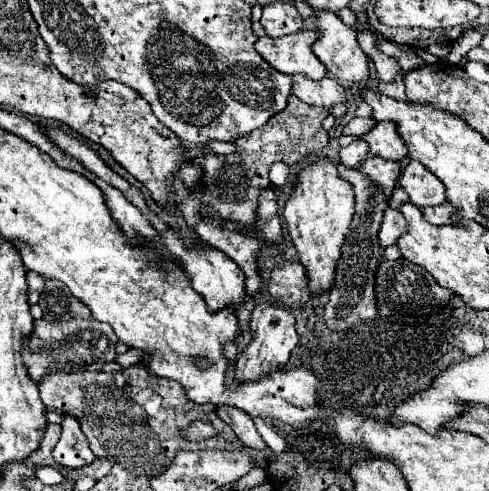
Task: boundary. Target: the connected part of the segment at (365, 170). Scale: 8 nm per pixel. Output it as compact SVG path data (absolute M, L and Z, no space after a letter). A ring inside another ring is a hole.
M367 158L359 166L361 174L369 176L373 180L373 184L377 184L381 188L381 192L387 196L387 200L391 198L391 192L393 192L395 184L397 184L399 168L401 168L401 164L389 162L385 158Z

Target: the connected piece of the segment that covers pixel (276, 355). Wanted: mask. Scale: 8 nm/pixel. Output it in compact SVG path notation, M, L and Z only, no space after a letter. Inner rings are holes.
M267 300L257 302L255 308L253 308L251 334L253 334L253 338L251 338L249 346L239 354L237 364L235 364L235 378L241 380L241 382L255 380L255 378L259 378L261 374L265 374L265 372L269 372L273 368L285 366L289 356L291 356L291 350L299 342L297 332L295 332L295 318L293 318L293 314L289 310L277 306L277 304L267 302Z

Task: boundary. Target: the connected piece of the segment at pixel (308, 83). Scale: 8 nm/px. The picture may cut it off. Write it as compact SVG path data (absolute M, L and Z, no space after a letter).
M295 74L291 92L301 102L311 104L311 106L327 106L327 108L331 108L335 104L345 104L347 102L345 88L333 78L323 78L319 82L313 82L303 74Z

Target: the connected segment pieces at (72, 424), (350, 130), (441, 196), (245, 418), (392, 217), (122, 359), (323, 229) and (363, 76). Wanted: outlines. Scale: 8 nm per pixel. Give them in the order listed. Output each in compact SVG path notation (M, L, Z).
M63 414L61 438L57 446L53 448L53 456L59 464L69 466L69 468L79 468L95 460L85 434L81 432L79 422L71 414Z
M367 116L367 118L353 118L349 124L345 124L343 134L351 134L351 136L355 136L355 138L361 138L361 136L365 136L367 132L371 132L375 124L377 124L377 122L373 120L373 116Z
M411 160L399 178L399 184L409 196L409 202L413 202L419 208L425 206L439 206L445 202L445 186L443 182L433 176L427 168L417 164L417 160Z
M219 406L217 410L219 410L219 416L233 428L233 432L241 438L241 442L245 446L249 446L253 450L267 450L269 448L265 444L265 440L261 438L261 434L257 432L257 426L247 412L241 412L231 406Z
M387 208L385 210L385 216L383 216L383 224L379 228L379 244L385 248L385 246L391 246L399 240L399 236L403 236L407 232L407 222L403 218L403 214L399 210L393 210L393 208Z
M129 350L129 352L125 352L125 354L119 354L119 356L117 356L117 362L119 362L121 366L133 366L133 364L137 364L143 356L145 356L145 352L133 352L133 350Z
M319 160L299 172L299 182L295 186L295 192L285 204L283 218L285 218L291 242L297 248L299 260L305 266L311 296L319 296L333 286L337 260L345 244L345 232L355 212L353 204L355 204L353 188L349 182L339 178L333 162Z
M313 10L313 26L317 30L317 40L313 42L313 52L325 64L325 68L333 76L337 76L345 82L351 82L351 84L365 82L369 76L369 58L357 44L357 32L351 26L343 24L343 20L335 12Z

